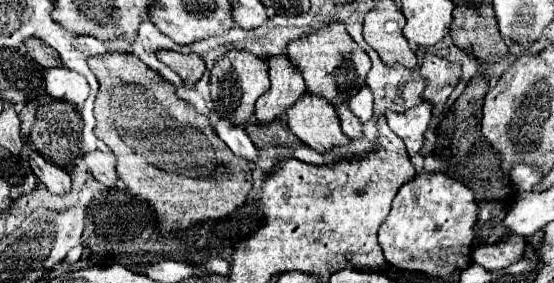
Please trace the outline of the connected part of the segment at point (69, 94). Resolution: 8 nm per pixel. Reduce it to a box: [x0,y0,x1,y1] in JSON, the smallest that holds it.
[45,67,89,105]

